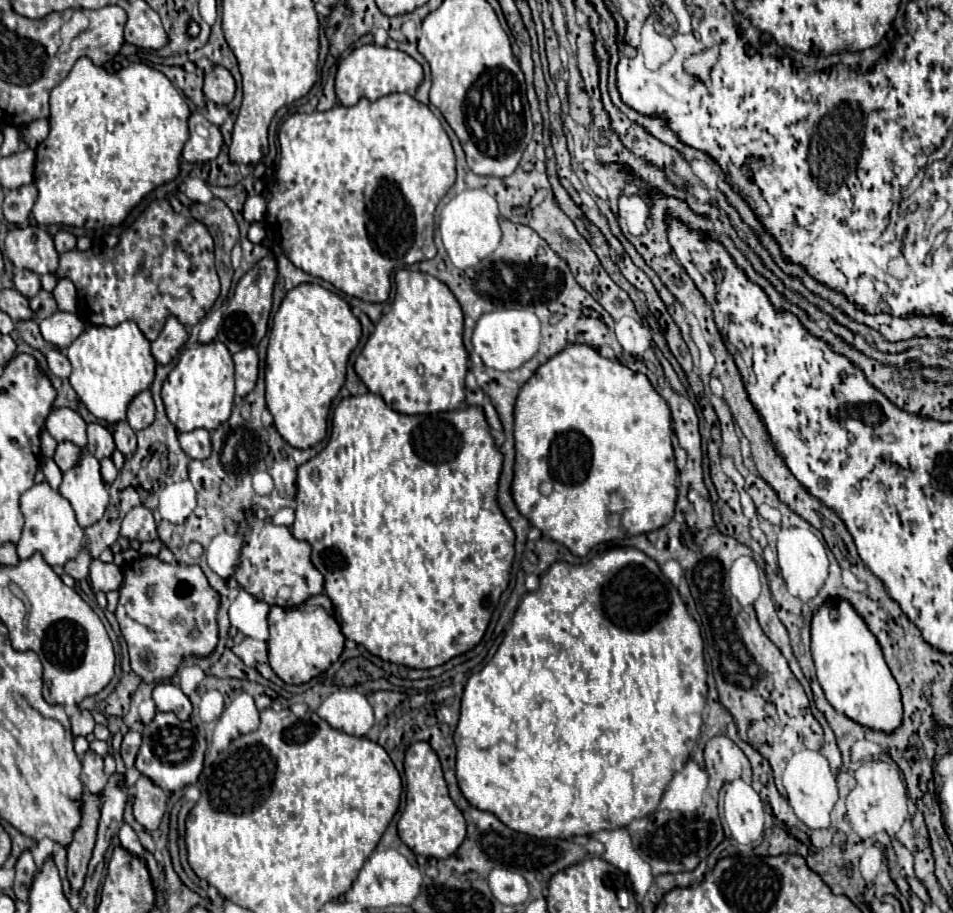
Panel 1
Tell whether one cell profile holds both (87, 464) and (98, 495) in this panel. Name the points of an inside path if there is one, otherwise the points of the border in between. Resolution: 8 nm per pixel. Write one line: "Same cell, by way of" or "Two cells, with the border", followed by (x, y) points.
Same cell, by way of (87, 480)

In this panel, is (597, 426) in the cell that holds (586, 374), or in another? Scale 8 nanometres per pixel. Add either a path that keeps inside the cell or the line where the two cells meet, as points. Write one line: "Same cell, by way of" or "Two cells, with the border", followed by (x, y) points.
Same cell, by way of (597, 409)

